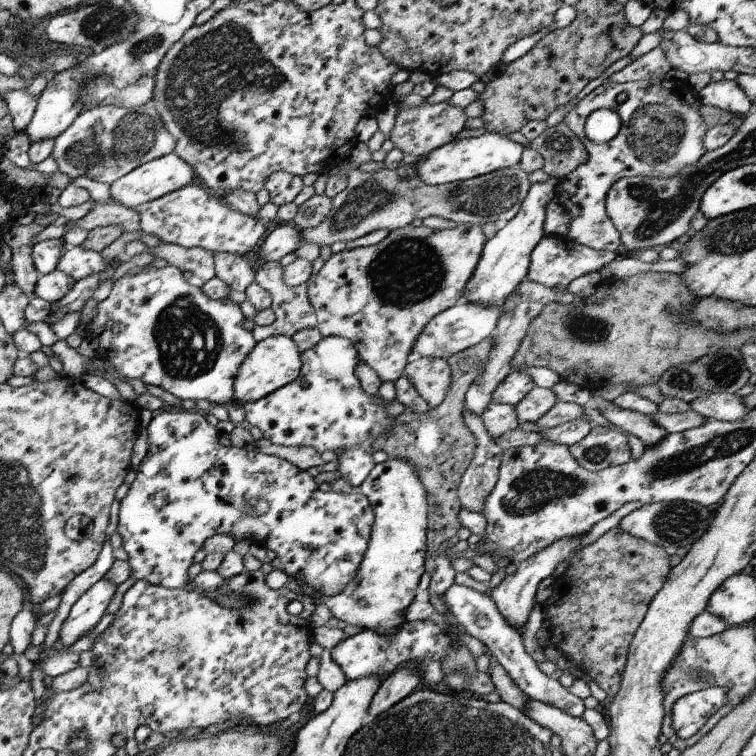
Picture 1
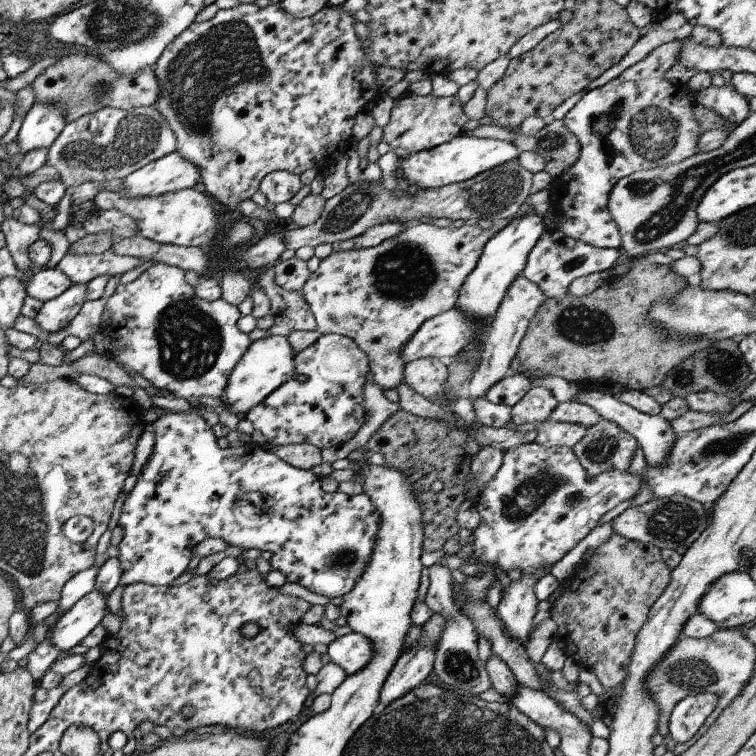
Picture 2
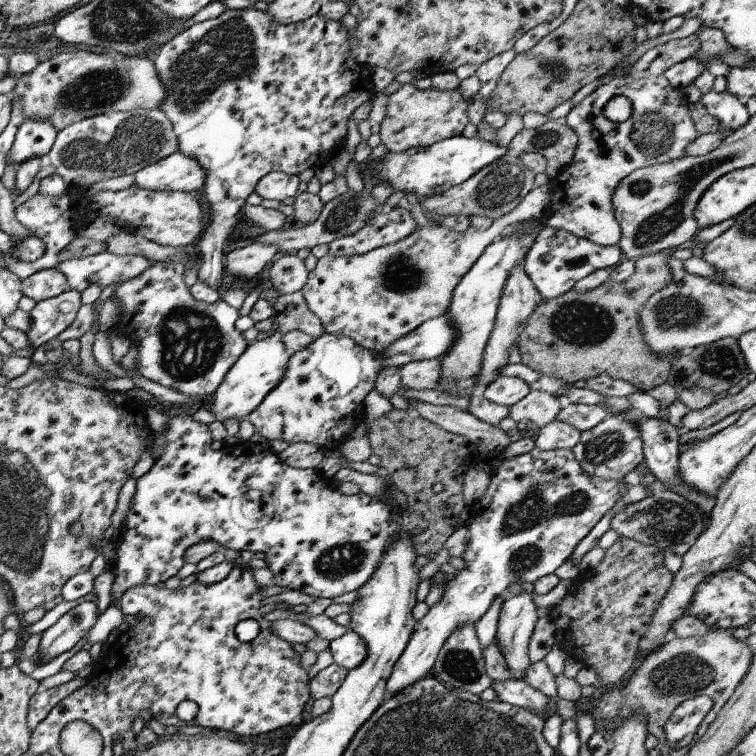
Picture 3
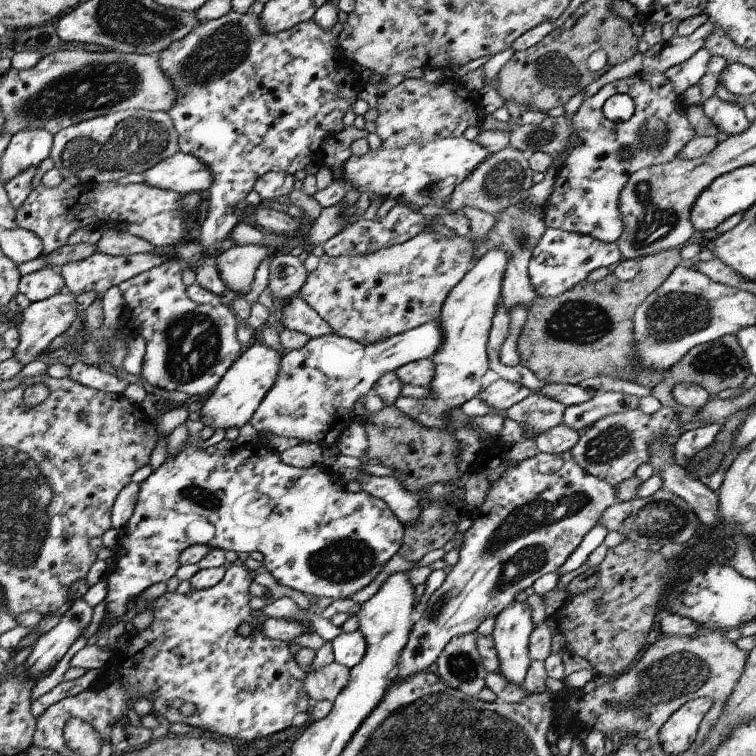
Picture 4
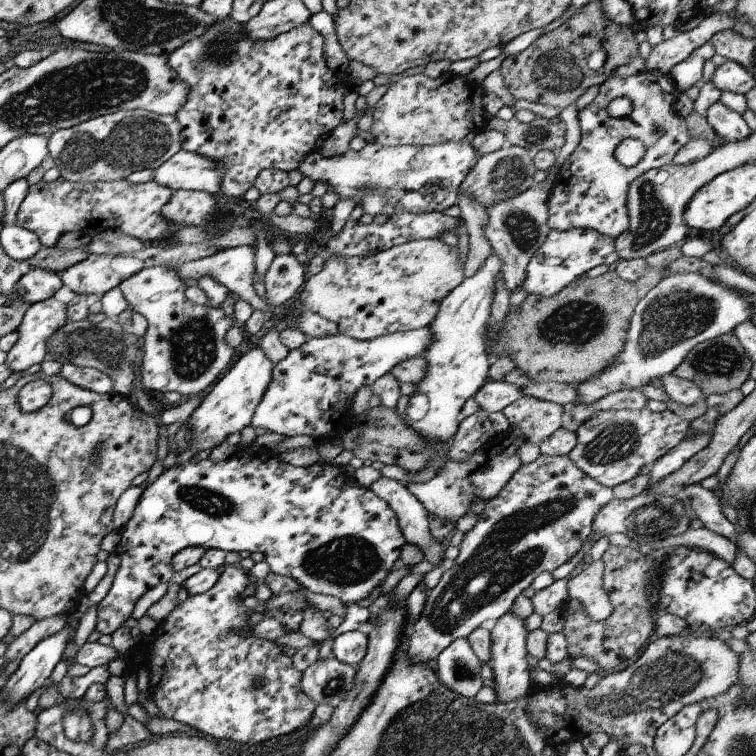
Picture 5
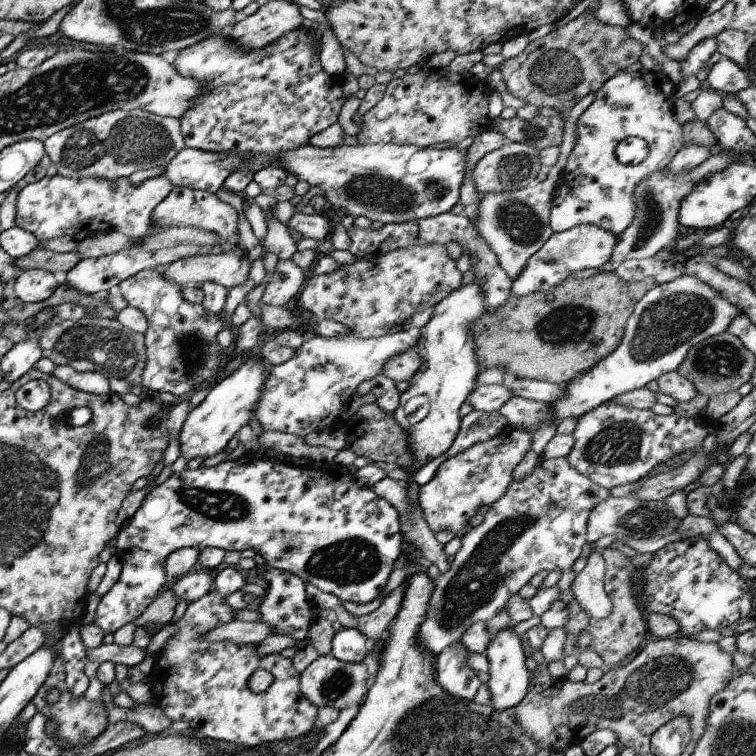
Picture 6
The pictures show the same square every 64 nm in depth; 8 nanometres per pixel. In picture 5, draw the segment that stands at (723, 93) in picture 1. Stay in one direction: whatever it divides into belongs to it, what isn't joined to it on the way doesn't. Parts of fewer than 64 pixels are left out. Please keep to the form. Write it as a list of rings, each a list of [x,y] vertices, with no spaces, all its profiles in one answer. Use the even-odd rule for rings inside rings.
[[[720,101],[709,106],[704,117],[715,134],[727,143],[739,142],[751,134],[741,115],[723,106]]]

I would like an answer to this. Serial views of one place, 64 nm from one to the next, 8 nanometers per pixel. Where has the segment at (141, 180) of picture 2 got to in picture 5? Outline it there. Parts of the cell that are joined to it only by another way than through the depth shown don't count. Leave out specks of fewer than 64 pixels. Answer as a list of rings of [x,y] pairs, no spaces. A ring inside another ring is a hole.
[[[179,149],[167,162],[154,168],[153,180],[159,186],[171,190],[203,191],[212,195],[219,192],[223,166],[215,164],[211,158]]]

